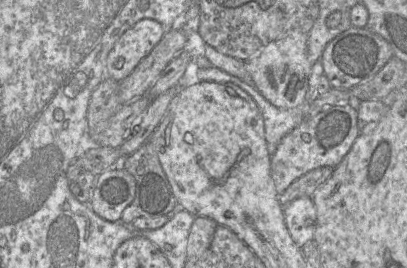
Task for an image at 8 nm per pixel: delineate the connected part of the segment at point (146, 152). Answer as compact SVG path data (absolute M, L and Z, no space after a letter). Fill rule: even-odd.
M150 142L144 143L137 151L124 157L122 164L136 181L136 195L132 203L126 207L121 215L124 225L140 217L160 217L169 214L178 204L171 184L162 168L158 155Z

